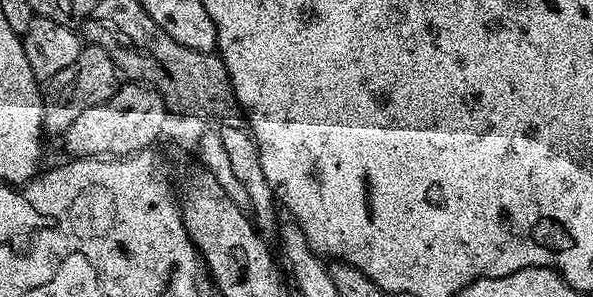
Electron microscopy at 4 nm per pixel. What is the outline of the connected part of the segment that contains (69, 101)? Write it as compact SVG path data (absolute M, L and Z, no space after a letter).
M88 44L81 49L78 60L70 64L70 68L62 68L58 76L47 79L42 90L44 103L44 134L62 136L86 112L86 108L94 108L110 96L114 96L122 82L122 74L116 65L116 59L101 46Z

